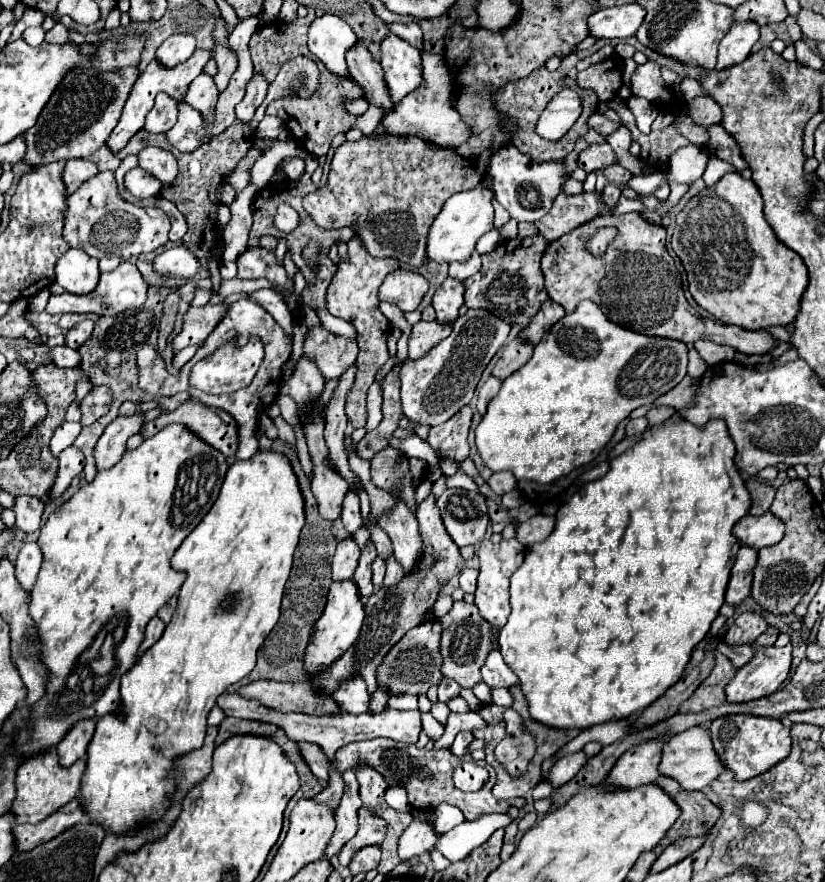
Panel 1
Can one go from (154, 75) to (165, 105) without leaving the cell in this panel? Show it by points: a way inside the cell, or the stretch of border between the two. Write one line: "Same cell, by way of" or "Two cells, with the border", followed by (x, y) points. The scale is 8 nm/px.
Two cells, with the border (143, 128), (146, 115), (154, 107), (156, 97), (160, 93), (164, 92), (171, 95), (179, 102)

